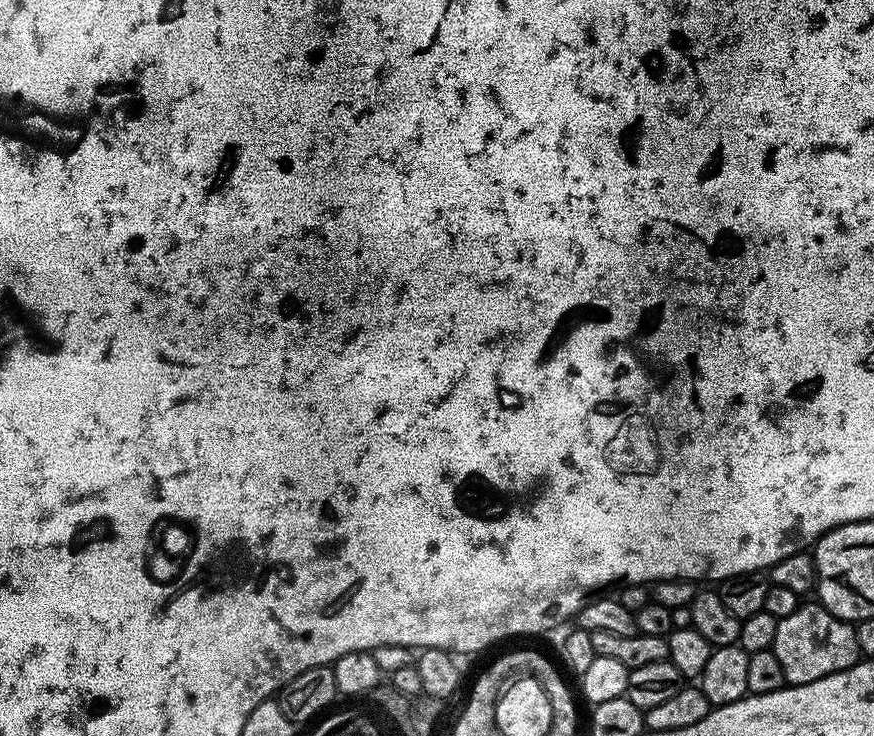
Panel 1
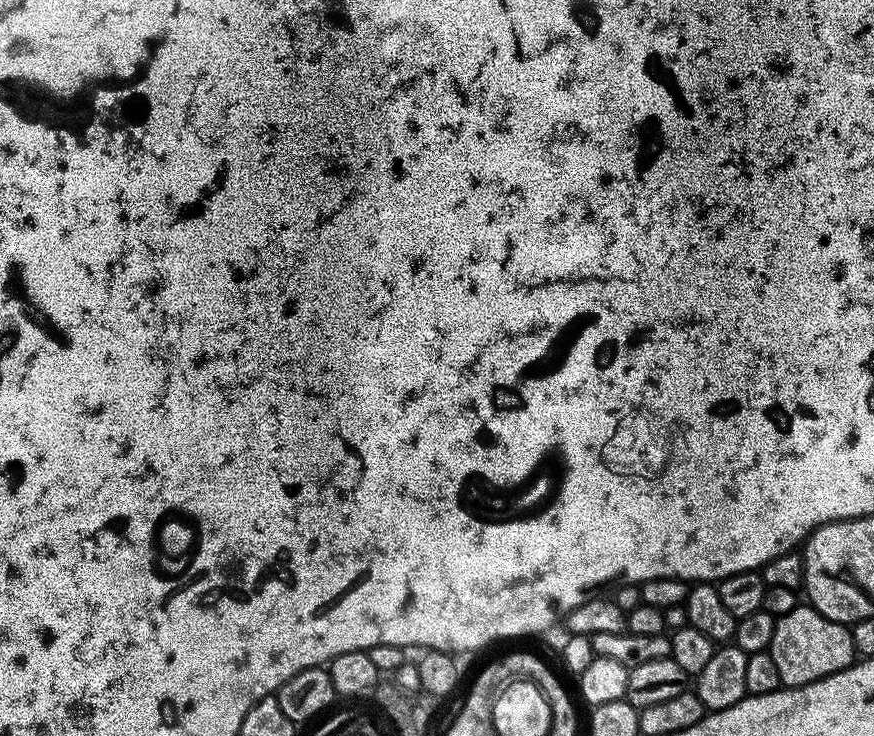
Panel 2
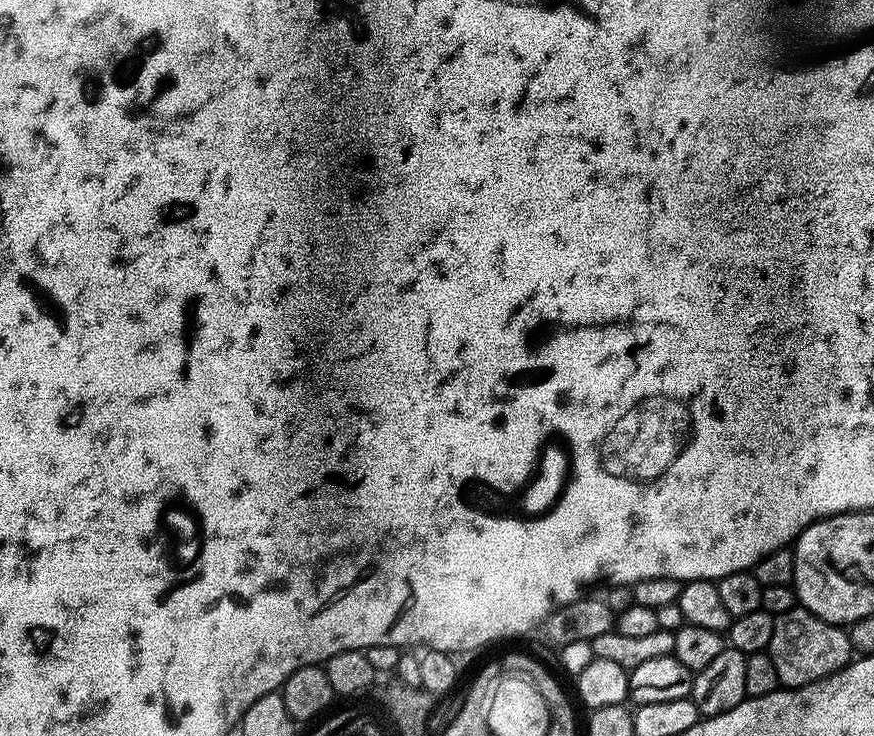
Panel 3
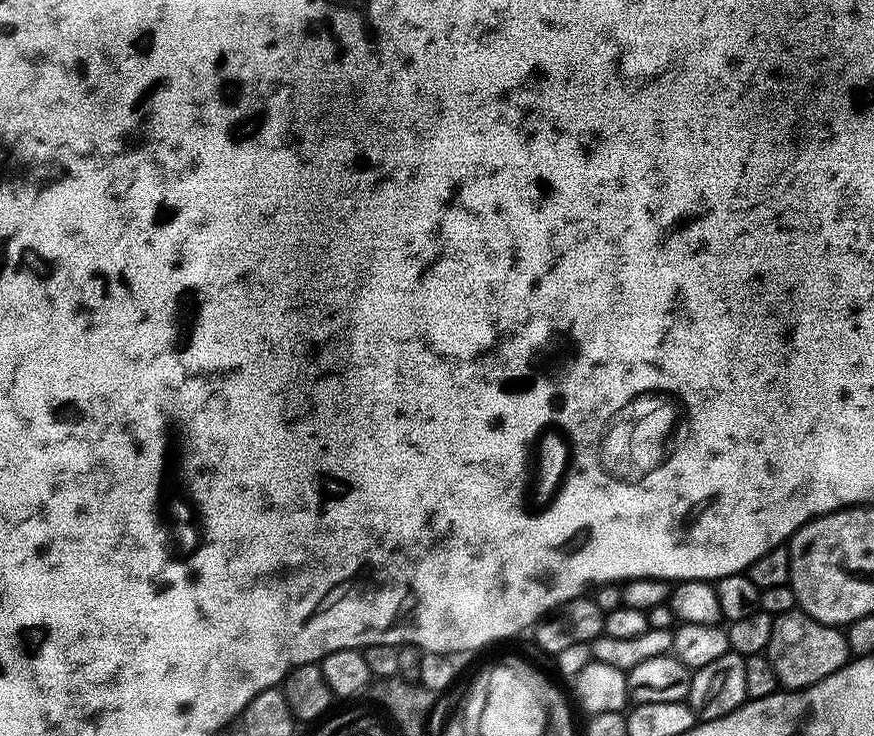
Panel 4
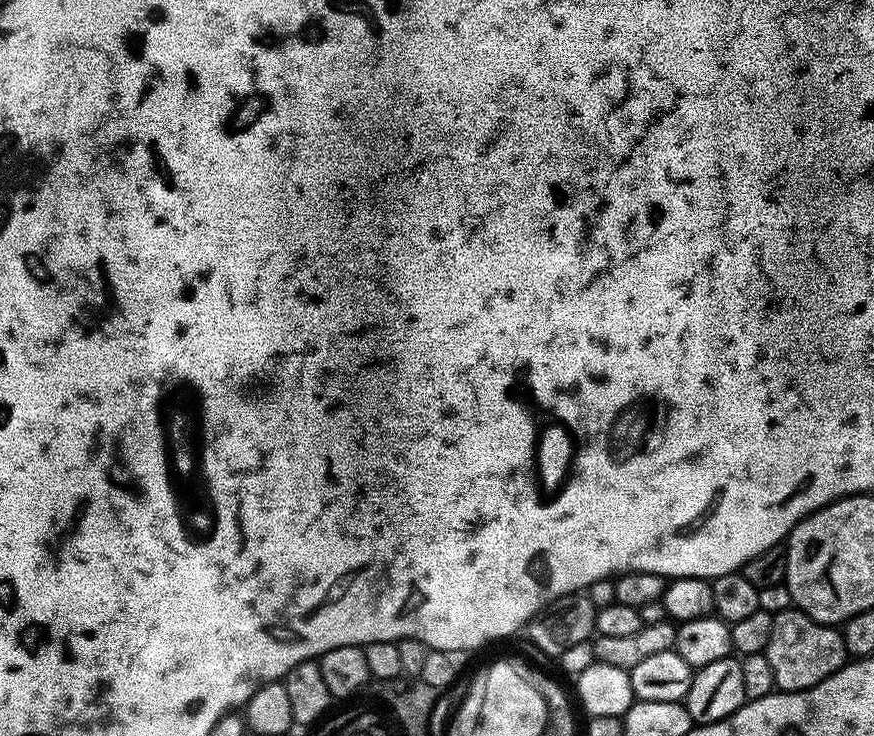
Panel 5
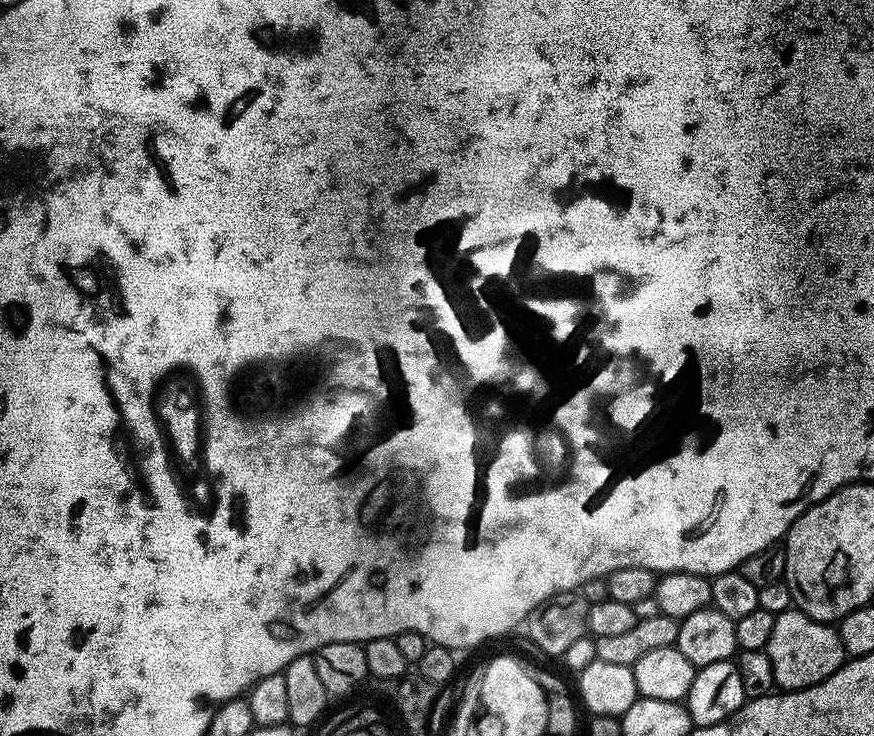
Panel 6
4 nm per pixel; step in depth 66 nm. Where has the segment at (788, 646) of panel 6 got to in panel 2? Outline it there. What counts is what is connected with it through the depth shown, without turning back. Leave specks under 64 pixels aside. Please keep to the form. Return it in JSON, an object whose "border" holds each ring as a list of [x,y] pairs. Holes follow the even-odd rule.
{"border":[[[804,602],[797,603],[790,614],[779,617],[770,651],[778,665],[780,683],[785,688],[797,688],[815,680],[824,680],[830,674],[846,670],[858,660],[851,627],[826,618],[817,608]]]}

